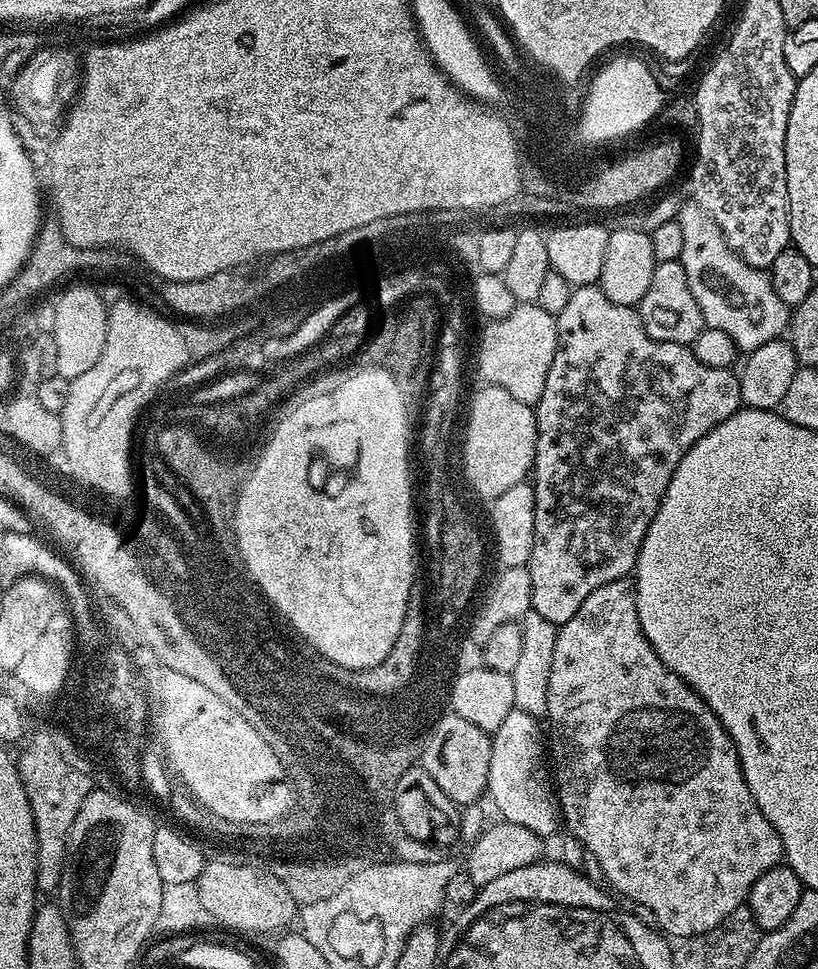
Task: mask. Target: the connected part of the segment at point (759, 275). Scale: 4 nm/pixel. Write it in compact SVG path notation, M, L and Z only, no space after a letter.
M684 202L680 206L678 217L682 226L682 254L679 261L686 270L686 278L690 282L690 290L694 290L694 298L702 310L702 318L707 327L714 330L723 330L734 338L737 349L747 354L758 350L758 346L766 346L766 342L779 340L785 335L790 323L790 308L774 294L772 277L767 271L752 268L742 257L732 250L724 240L724 235L719 226L694 202Z

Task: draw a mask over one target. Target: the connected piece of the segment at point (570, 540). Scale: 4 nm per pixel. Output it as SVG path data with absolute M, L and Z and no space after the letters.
M582 284L573 287L570 303L562 309L556 318L556 353L554 362L550 362L550 374L546 374L546 390L542 398L534 405L536 413L536 456L532 459L531 479L534 481L536 497L534 498L534 546L528 559L528 573L532 587L531 611L542 614L546 622L557 626L570 622L578 614L578 606L606 582L625 579L635 569L636 559L646 530L658 514L662 498L670 486L670 478L678 470L678 462L697 444L714 426L726 422L735 412L739 412L740 377L732 368L715 368L698 362L691 347L687 344L662 342L650 338L640 321L640 313L635 307L618 302L610 302L606 294L596 284Z

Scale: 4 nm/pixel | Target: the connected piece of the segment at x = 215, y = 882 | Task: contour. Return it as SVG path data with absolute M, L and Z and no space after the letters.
M209 859L195 885L202 906L219 927L233 928L236 932L279 933L298 916L298 901L292 896L292 889L276 876L264 876L256 862L231 864L228 860Z

